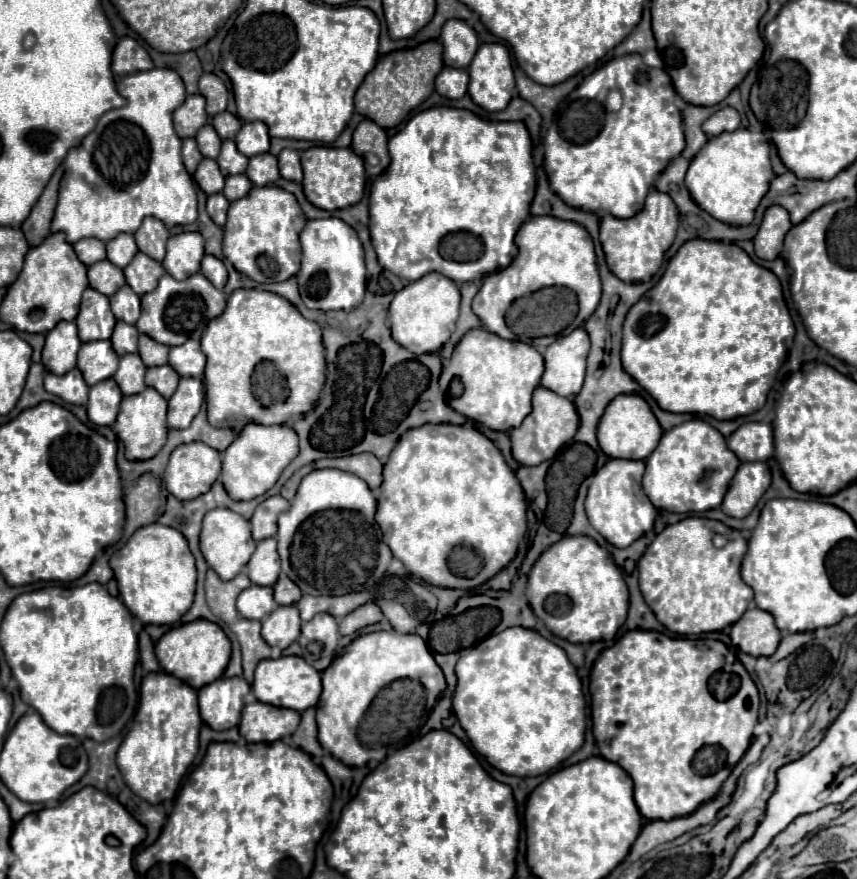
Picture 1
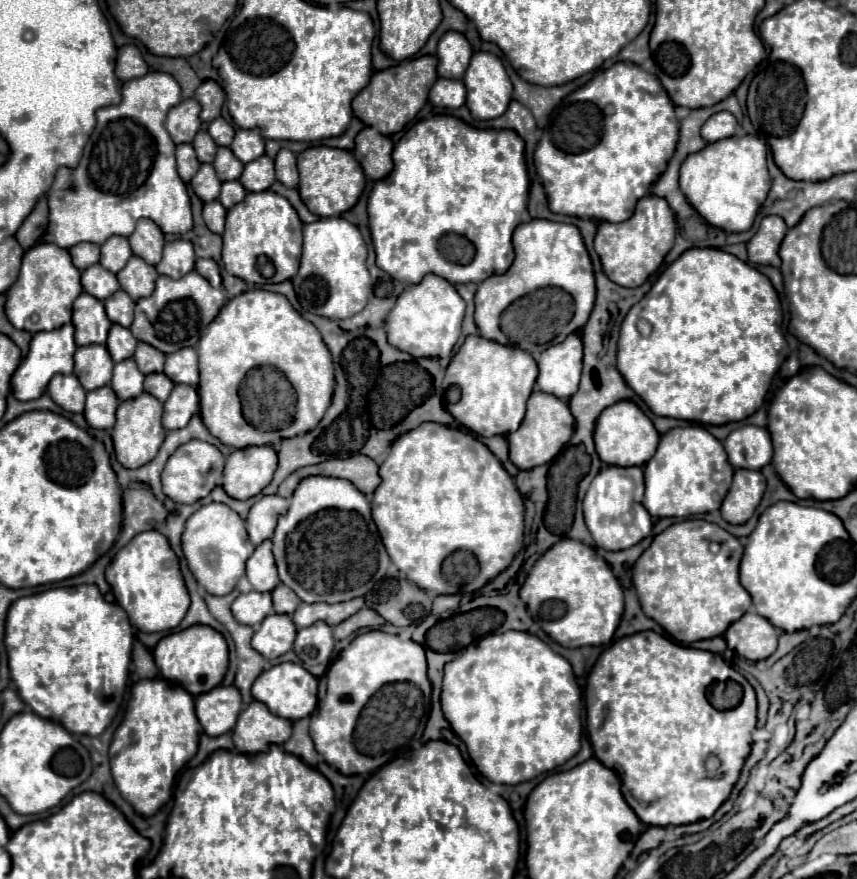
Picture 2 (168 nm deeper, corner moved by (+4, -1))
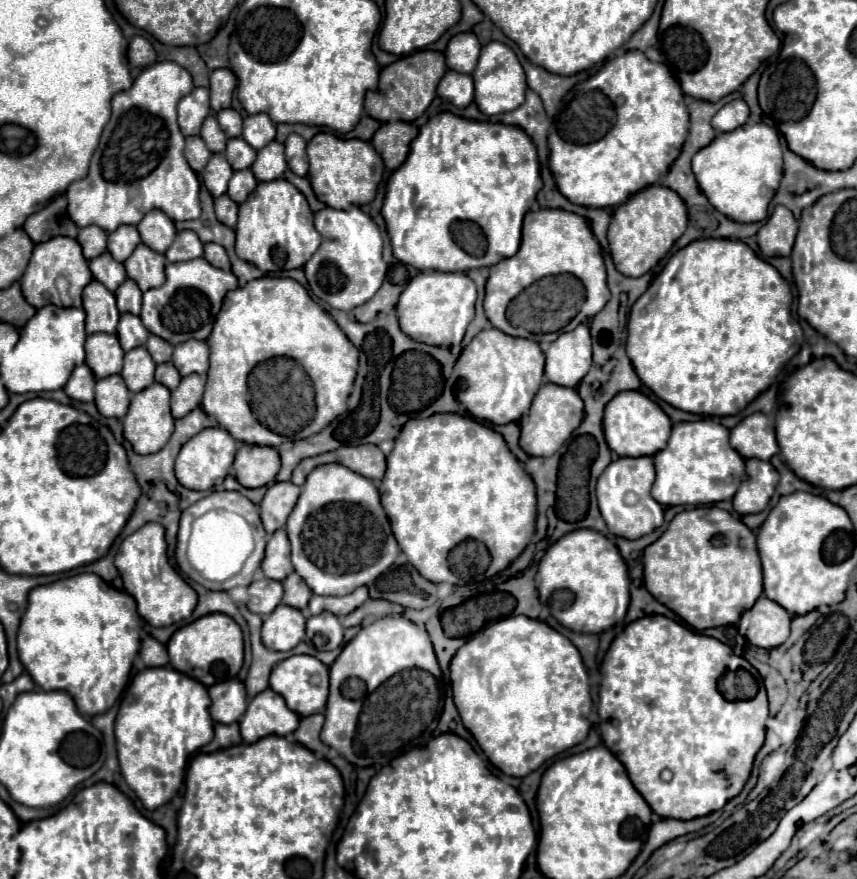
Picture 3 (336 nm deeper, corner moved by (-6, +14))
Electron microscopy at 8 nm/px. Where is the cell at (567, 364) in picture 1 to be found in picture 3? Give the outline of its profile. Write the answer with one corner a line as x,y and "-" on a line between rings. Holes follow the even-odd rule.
578,325
572,333
562,333
546,351
546,379
556,385
576,387
592,365
592,345
588,325

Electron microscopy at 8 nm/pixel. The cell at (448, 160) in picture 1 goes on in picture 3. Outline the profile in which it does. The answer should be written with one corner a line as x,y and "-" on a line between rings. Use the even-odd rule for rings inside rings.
442,111
432,117
416,135
410,145
408,159
400,169
396,169
386,185
382,217
386,221
386,231
394,249
394,257
406,265
412,265
420,271
468,271
478,267
496,265
502,259
514,257
520,247
522,219
530,205
536,199
536,193
542,187
538,171
538,153
530,137
516,125
504,123
482,123
464,119
450,111
-
452,221
478,221
476,225
484,233
486,249
480,255
470,255
462,249
452,235

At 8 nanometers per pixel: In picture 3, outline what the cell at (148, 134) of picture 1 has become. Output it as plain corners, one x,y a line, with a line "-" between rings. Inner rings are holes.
160,61
142,69
128,91
112,97
112,117
92,155
90,171
66,191
68,215
76,227
98,225
110,233
120,225
136,225
152,209
164,211
172,221
200,217
200,181
184,157
184,135
176,121
176,105
192,89
184,67

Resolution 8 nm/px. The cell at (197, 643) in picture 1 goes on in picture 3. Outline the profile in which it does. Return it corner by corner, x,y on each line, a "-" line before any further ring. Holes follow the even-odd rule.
210,613
208,617
200,617
180,627
170,637
166,649
170,655
170,665
174,669
178,669
180,673
188,673
188,677
194,677
206,687
226,679
234,679
244,661
242,631
236,625
236,621
232,621
232,617
224,613

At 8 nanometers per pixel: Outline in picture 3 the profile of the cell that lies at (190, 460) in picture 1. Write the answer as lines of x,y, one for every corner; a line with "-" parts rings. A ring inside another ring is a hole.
210,427
210,429
202,429
198,435
194,435
178,453
176,457
176,479
180,481
180,485
184,485
186,489
194,489
194,491
208,491
210,487
214,487
220,479
224,481
224,477
230,473
232,461
236,455
236,441
230,437
230,433
222,427

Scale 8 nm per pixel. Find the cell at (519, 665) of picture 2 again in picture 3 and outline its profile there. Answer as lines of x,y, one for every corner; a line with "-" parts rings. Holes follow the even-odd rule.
512,615
478,631
452,657
450,681
464,727
474,735
488,761
512,777
526,777
548,759
582,743
592,727
588,721
593,709
590,679
582,655
572,641
538,619

